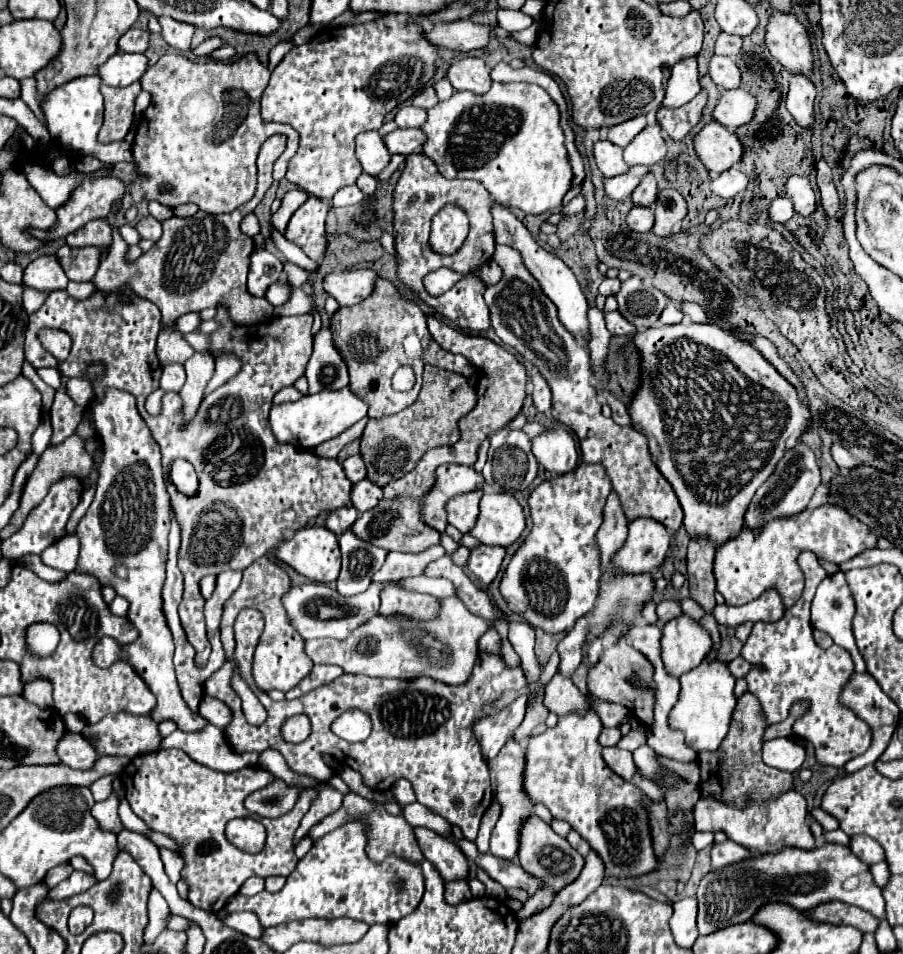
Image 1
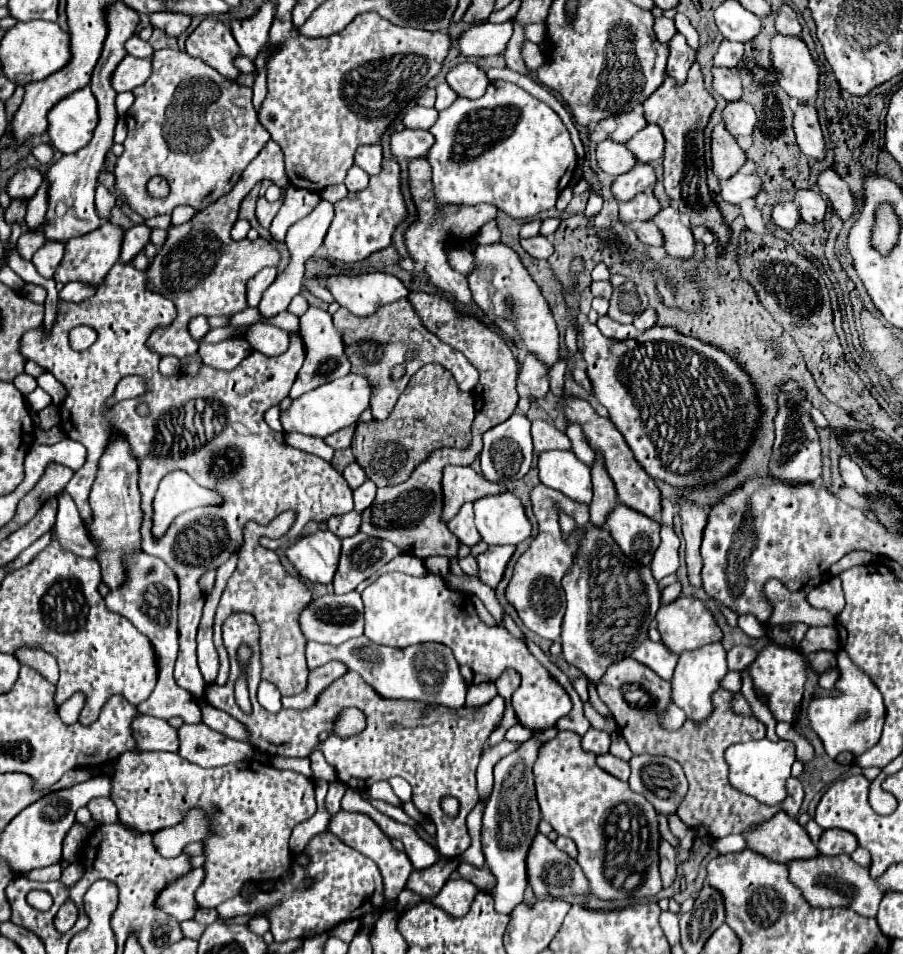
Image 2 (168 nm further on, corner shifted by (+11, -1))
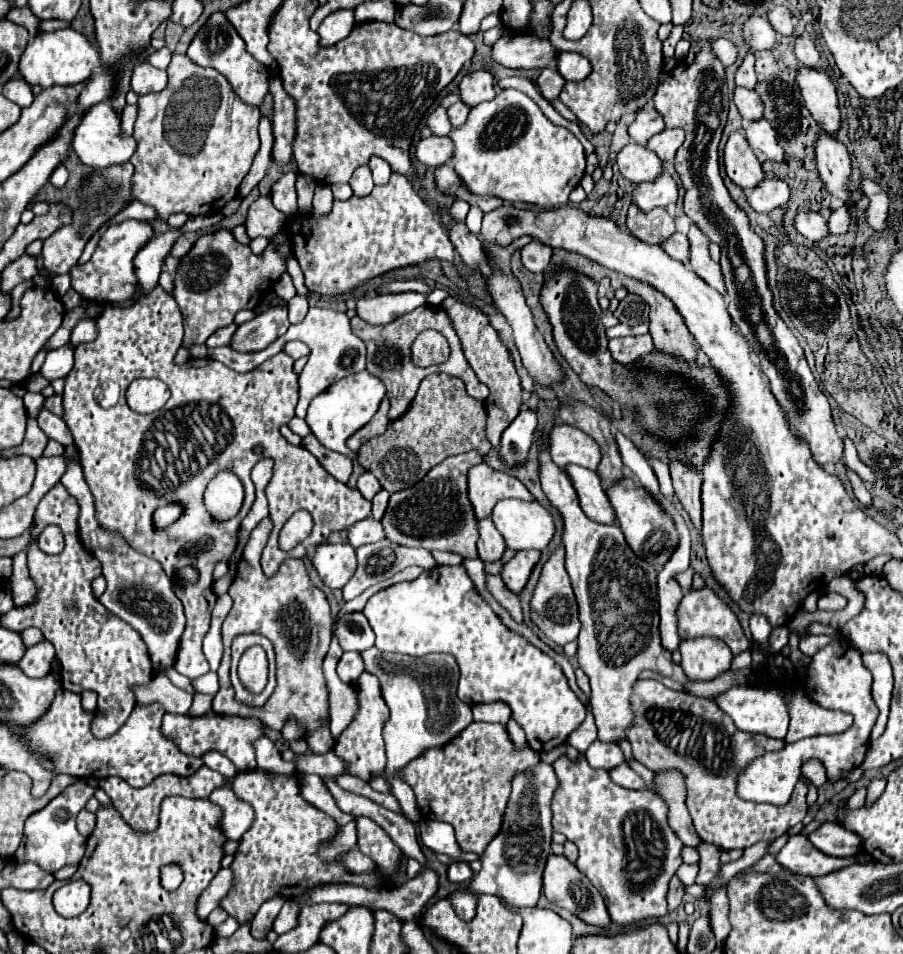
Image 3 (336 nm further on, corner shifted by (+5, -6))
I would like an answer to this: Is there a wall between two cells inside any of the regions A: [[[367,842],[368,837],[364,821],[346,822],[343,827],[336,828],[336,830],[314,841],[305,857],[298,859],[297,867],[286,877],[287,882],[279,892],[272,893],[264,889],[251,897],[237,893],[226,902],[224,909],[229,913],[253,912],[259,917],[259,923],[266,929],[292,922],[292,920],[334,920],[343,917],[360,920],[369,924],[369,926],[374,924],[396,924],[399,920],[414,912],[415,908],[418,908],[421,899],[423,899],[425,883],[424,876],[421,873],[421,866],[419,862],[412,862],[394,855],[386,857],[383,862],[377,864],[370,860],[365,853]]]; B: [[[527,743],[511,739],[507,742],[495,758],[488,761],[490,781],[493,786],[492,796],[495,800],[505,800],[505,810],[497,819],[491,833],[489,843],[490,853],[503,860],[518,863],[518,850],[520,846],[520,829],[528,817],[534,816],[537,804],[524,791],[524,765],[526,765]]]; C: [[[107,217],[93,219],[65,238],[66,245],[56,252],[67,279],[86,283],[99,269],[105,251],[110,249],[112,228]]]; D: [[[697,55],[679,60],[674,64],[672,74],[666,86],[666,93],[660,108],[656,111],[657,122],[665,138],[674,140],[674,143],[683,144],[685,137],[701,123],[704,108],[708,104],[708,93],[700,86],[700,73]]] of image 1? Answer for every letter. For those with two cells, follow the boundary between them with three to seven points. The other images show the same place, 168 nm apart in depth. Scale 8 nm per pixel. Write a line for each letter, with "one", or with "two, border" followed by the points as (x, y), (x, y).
A: one
B: one
C: two, border (66, 245), (76, 247), (95, 245), (104, 251)
D: two, border (701, 88), (689, 101), (678, 107), (662, 105)

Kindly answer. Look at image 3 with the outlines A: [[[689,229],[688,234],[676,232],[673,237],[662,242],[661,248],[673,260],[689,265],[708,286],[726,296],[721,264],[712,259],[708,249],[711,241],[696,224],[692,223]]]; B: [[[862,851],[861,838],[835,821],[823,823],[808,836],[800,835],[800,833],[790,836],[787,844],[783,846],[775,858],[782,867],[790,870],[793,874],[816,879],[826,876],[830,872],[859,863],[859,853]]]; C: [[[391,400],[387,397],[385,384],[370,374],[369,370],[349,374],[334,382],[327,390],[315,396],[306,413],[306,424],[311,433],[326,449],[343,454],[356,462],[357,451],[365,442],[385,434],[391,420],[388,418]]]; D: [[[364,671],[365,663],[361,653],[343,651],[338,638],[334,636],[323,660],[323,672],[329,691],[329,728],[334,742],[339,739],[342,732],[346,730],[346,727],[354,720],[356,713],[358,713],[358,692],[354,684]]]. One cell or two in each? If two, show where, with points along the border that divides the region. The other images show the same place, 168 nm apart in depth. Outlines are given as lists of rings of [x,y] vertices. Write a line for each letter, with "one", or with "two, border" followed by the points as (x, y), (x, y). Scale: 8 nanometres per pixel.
A: two, border (687, 234), (690, 247), (689, 264)
B: two, border (807, 836), (807, 839), (824, 853), (837, 857), (858, 855)
C: two, border (386, 397), (379, 403), (369, 420), (346, 441), (346, 444), (356, 453)
D: two, border (343, 651), (337, 661), (336, 673), (345, 682), (353, 684)

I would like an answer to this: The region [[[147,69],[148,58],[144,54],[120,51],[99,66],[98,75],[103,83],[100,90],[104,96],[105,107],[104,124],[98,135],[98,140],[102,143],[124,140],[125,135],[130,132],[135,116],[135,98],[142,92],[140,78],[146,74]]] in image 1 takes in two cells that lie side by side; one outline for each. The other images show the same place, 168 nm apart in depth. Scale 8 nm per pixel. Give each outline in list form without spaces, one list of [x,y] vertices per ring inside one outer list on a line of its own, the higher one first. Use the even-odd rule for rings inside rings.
[[[118,51],[99,66],[98,75],[104,85],[126,87],[140,81],[147,69],[148,58],[144,54]]]
[[[140,81],[131,86],[100,86],[104,96],[104,124],[100,128],[98,140],[102,143],[124,140],[134,121],[135,98],[142,92]]]

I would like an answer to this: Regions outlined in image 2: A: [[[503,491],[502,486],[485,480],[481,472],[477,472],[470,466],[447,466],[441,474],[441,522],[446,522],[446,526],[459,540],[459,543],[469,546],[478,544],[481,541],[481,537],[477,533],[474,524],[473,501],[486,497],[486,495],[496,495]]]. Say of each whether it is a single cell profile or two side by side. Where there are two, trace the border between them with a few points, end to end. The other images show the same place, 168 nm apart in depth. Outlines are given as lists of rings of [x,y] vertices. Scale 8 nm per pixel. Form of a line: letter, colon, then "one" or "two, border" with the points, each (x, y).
A: two, border (472, 502), (464, 502), (446, 522)

